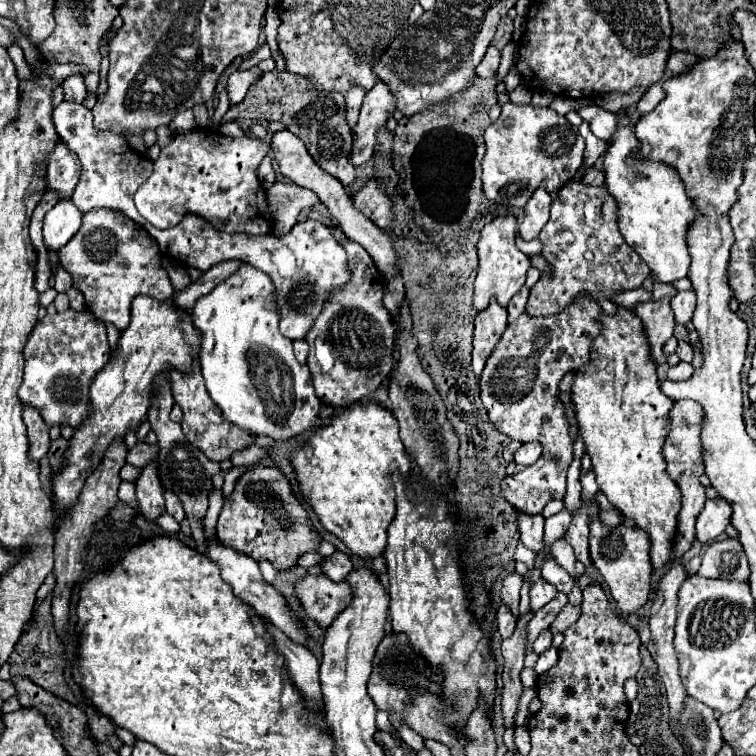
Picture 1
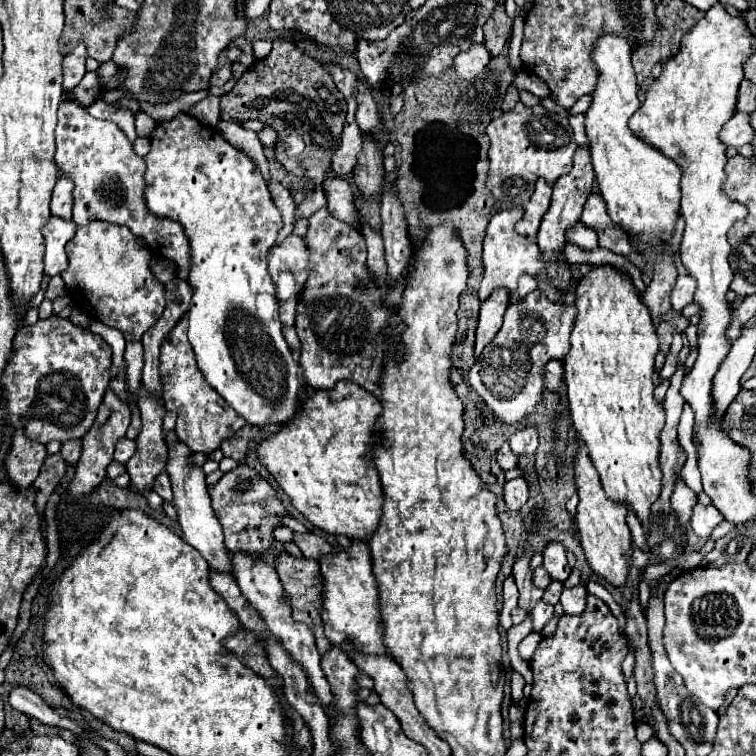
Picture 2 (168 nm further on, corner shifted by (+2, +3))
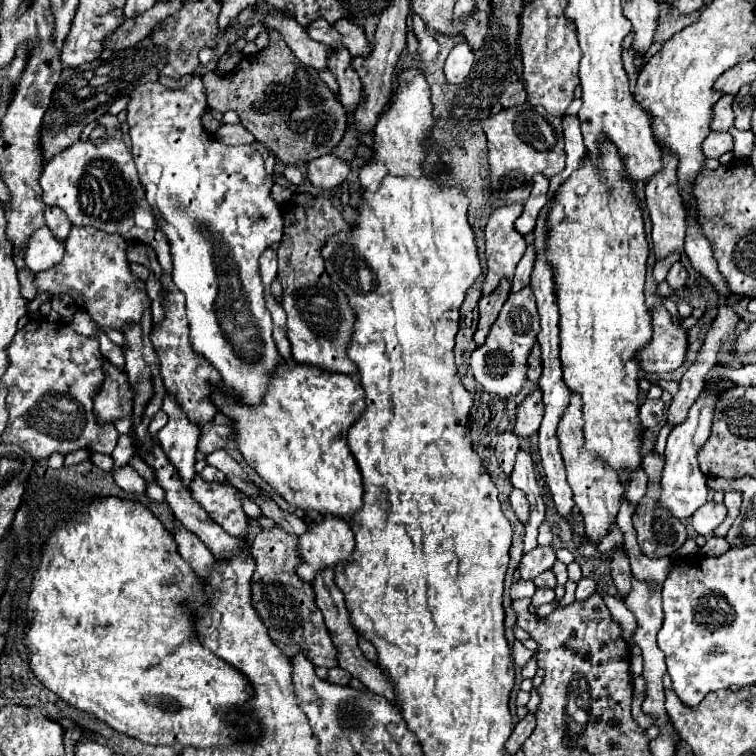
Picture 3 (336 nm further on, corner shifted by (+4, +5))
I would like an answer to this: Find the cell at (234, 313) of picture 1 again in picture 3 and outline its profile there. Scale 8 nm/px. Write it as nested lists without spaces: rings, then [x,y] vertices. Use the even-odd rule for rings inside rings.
[[[194,73],[192,81],[188,81],[182,89],[168,89],[158,81],[144,83],[140,87],[136,87],[136,91],[130,93],[130,101],[126,105],[126,121],[128,121],[128,127],[130,127],[128,135],[130,135],[130,141],[132,141],[130,151],[132,151],[134,165],[138,169],[138,177],[140,177],[140,181],[144,185],[144,191],[146,191],[146,201],[154,209],[156,225],[160,227],[160,231],[164,231],[164,237],[168,239],[168,245],[170,245],[170,255],[172,255],[172,265],[174,265],[172,279],[174,279],[174,285],[186,297],[186,311],[188,311],[188,323],[190,323],[190,341],[194,345],[194,351],[204,355],[220,371],[224,385],[230,387],[232,391],[240,393],[242,401],[258,403],[262,399],[262,395],[264,395],[266,385],[268,385],[270,371],[280,363],[280,355],[278,355],[276,343],[272,339],[272,317],[270,317],[270,313],[266,309],[266,303],[264,303],[264,287],[262,287],[262,281],[260,281],[258,257],[262,255],[262,251],[266,251],[268,245],[278,243],[282,239],[284,223],[282,223],[280,207],[276,205],[276,201],[270,195],[270,189],[272,189],[274,181],[272,181],[272,177],[268,177],[268,173],[264,169],[264,159],[262,159],[260,151],[256,149],[256,145],[230,147],[230,145],[218,143],[218,139],[202,127],[202,115],[206,113],[206,109],[208,109],[208,103],[206,103],[206,95],[204,95],[204,85],[202,85],[202,75],[200,73]]]

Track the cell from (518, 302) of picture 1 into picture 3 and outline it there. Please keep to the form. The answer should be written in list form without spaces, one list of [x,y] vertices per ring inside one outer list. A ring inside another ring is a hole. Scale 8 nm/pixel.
[[[528,245],[524,257],[520,259],[518,267],[516,267],[516,273],[514,273],[514,279],[512,279],[512,291],[520,291],[522,287],[526,287],[530,283],[530,275],[532,275],[532,263],[534,263],[534,251],[532,251],[532,245]]]

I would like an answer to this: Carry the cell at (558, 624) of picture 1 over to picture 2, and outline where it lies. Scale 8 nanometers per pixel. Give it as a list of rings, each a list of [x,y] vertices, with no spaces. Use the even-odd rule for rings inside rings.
[[[576,585],[572,589],[564,589],[560,597],[560,605],[564,607],[566,615],[580,615],[586,605],[586,587]]]

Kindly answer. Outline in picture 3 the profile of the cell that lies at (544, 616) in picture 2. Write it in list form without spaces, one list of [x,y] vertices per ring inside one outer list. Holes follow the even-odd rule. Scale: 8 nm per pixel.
[[[548,587],[536,589],[536,593],[534,593],[534,597],[532,597],[532,605],[534,605],[534,607],[540,607],[540,605],[550,603],[550,601],[554,601],[554,589],[548,589]]]

